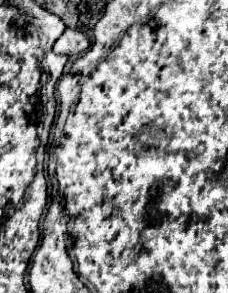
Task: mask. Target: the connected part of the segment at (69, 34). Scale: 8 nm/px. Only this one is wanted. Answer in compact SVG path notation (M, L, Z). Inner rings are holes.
M66 29L54 43L54 53L60 53L60 55L68 55L68 57L74 57L74 55L80 55L88 49L88 37L76 29Z

